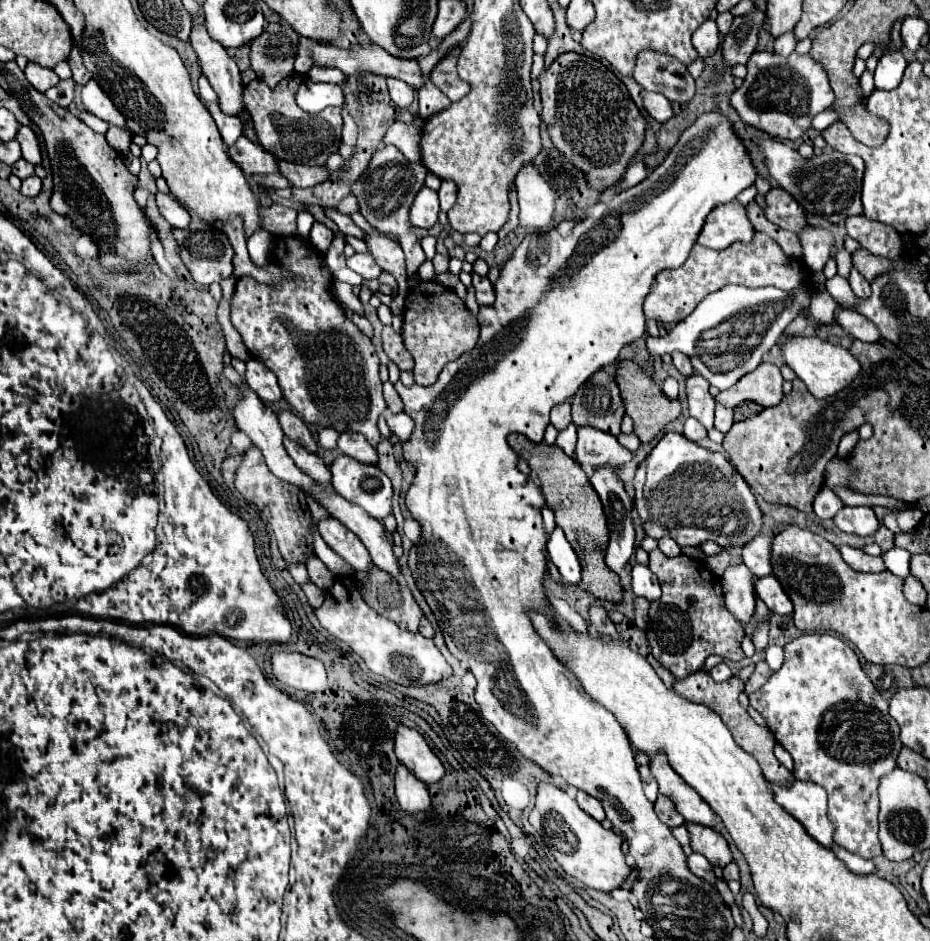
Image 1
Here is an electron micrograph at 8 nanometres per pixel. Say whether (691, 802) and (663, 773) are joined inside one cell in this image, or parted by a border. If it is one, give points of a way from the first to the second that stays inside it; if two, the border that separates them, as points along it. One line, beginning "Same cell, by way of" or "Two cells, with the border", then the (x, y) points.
Same cell, by way of (675, 785)

